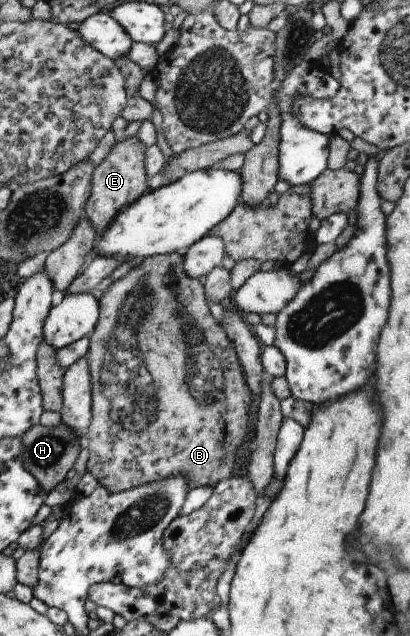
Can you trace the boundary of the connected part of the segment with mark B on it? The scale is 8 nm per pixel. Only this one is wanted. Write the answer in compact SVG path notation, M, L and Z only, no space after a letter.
M181 251L161 254L141 260L123 277L112 281L105 291L97 295L99 317L92 333L89 335L86 360L90 373L90 422L87 427L84 445L88 451L86 471L96 479L99 485L115 493L144 483L161 482L181 472L188 481L188 487L214 486L217 482L231 477L237 469L236 449L245 436L253 439L253 428L248 427L248 407L250 393L242 378L239 362L234 359L235 351L232 342L224 334L222 327L211 315L204 297L202 285L197 278L190 278L183 269Z

